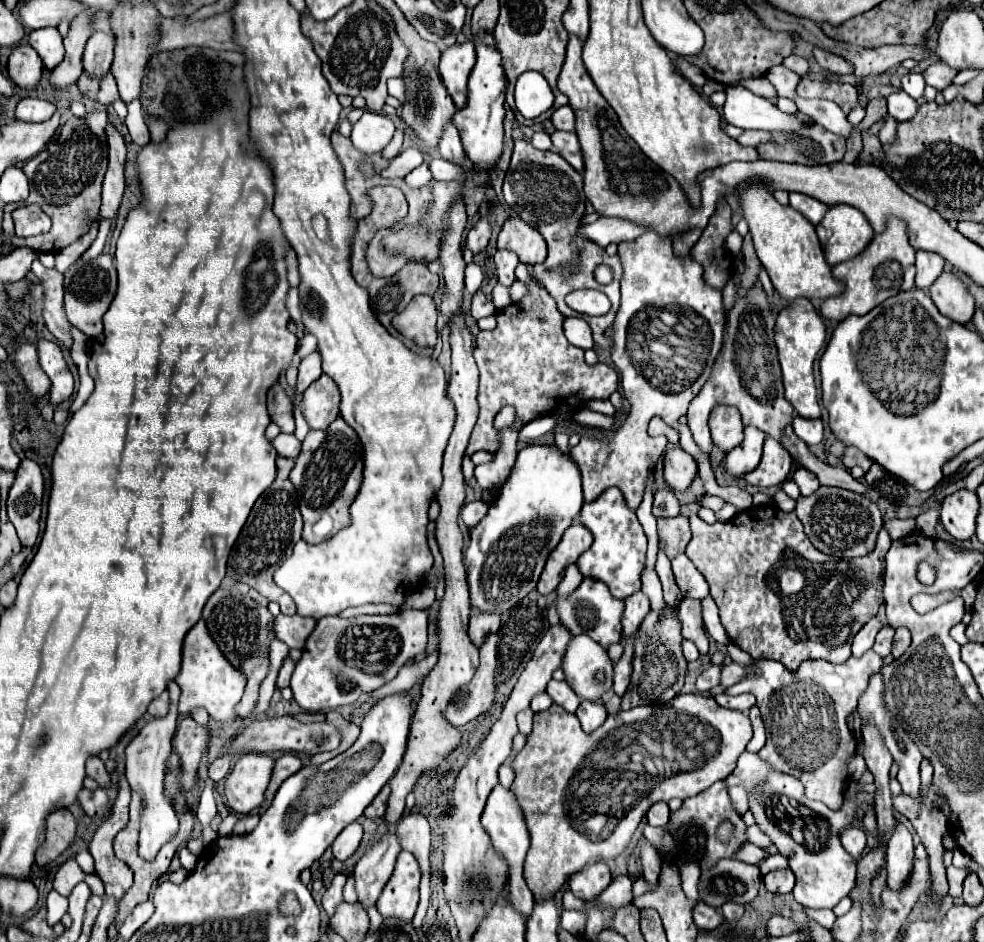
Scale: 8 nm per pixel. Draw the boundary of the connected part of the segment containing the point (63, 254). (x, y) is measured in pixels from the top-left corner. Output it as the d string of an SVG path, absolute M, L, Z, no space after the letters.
M92 223L90 231L86 235L82 235L78 241L74 241L72 245L68 245L60 253L56 253L56 269L66 271L92 245L92 241L96 239L96 231L98 231L98 225Z

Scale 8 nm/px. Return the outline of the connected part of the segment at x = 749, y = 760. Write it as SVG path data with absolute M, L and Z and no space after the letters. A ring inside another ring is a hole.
M748 751L740 755L738 767L726 777L726 785L742 785L748 791L750 811L756 819L756 825L770 837L778 853L788 859L788 867L796 875L796 885L792 891L794 899L808 907L834 909L834 905L846 897L856 883L856 863L852 857L848 857L848 853L844 853L838 835L840 829L852 821L860 799L848 799L840 811L832 811L824 803L808 799L802 783L796 777L776 771L756 753ZM792 835L804 835L804 841L798 843L792 839Z

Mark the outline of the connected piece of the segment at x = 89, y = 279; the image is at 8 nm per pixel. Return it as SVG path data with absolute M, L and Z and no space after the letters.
M98 255L96 259L84 263L76 261L68 271L66 271L66 293L64 293L64 309L68 321L78 327L84 335L88 337L98 337L102 335L102 315L110 307L114 293L116 293L116 269L112 265L110 255Z

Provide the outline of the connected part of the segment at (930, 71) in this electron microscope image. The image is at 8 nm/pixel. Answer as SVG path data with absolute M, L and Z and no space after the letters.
M938 61L938 63L930 65L930 67L924 71L924 79L926 79L928 85L932 85L932 87L936 87L936 89L944 89L944 87L948 87L948 85L952 83L952 79L954 79L956 73L958 73L958 71L950 69L948 65L944 65L944 63Z

